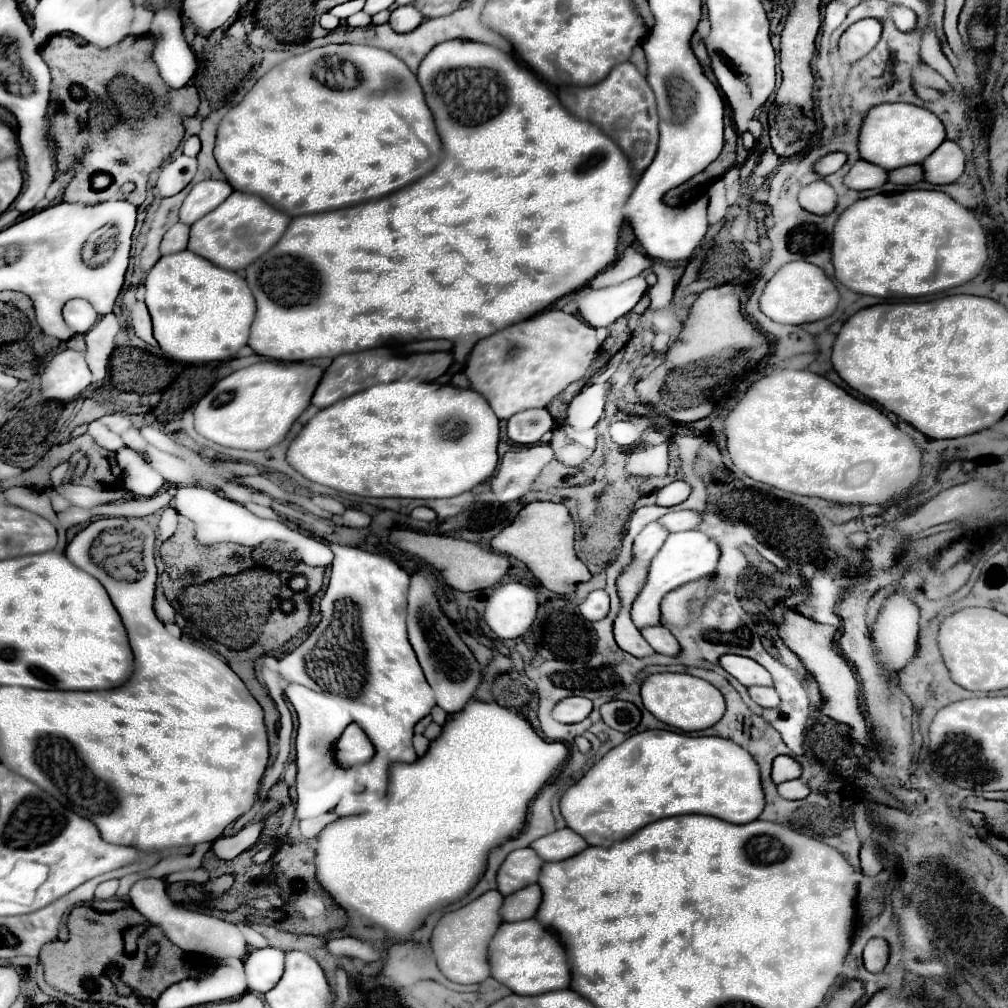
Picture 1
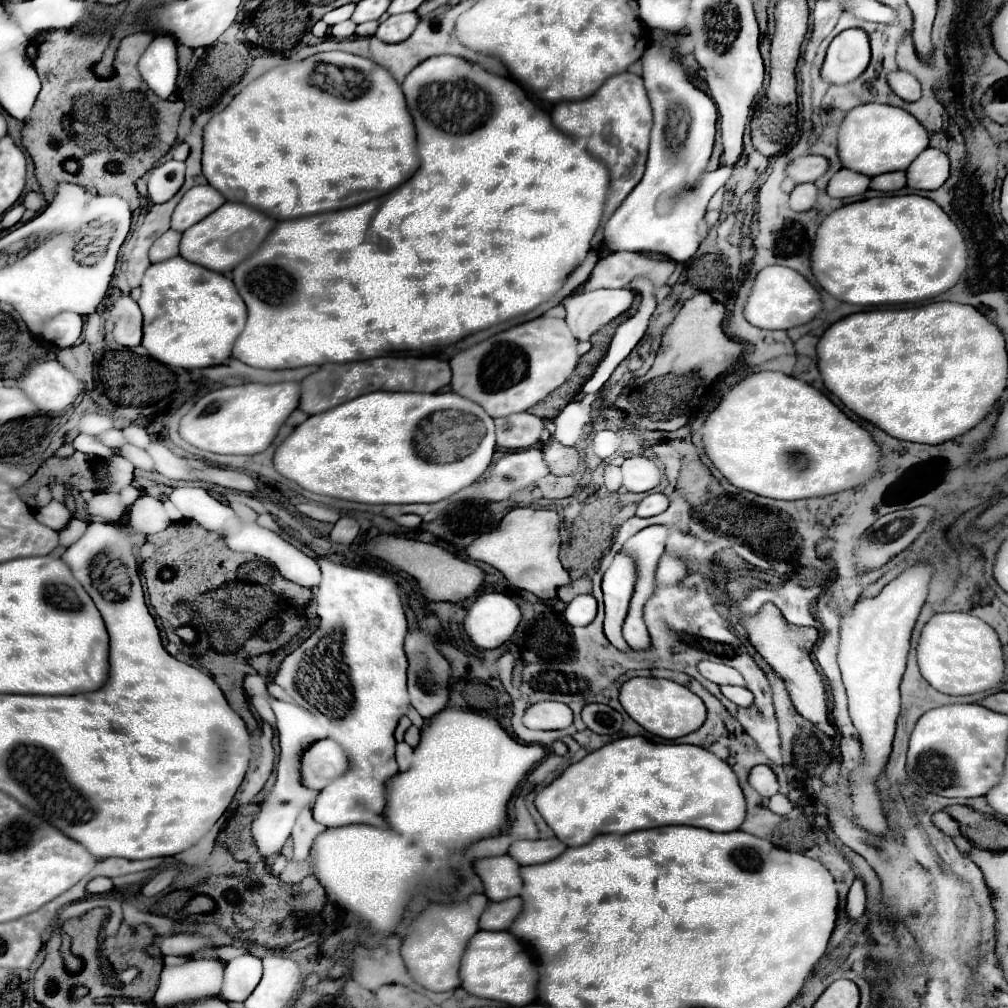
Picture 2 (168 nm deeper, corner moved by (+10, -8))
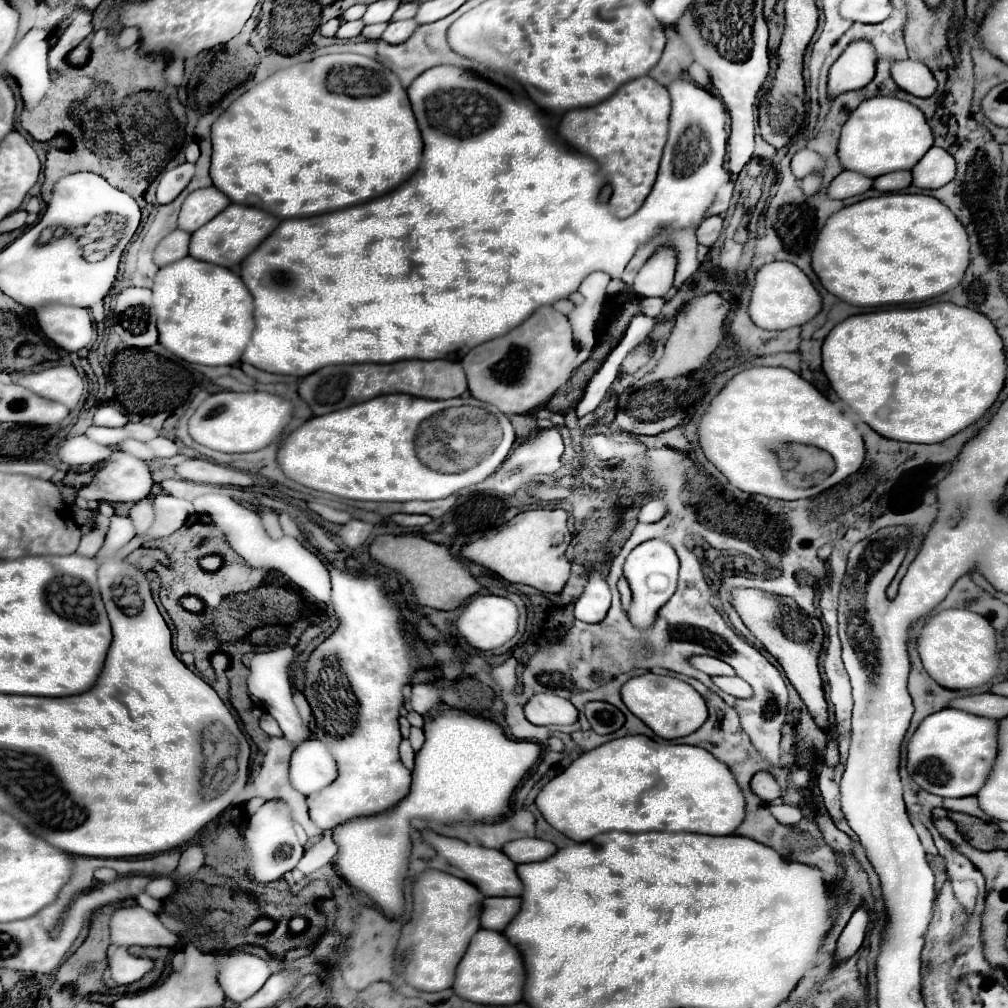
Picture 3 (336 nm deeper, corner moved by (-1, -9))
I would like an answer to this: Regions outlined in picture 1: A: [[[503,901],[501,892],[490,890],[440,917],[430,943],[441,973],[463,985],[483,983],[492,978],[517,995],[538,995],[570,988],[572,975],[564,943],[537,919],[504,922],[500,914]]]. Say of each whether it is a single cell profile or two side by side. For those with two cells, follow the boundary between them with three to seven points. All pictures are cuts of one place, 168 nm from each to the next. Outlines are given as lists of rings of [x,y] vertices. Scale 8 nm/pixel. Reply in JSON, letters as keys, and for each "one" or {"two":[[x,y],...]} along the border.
{"A":{"two":[[504,922],[496,930],[488,944],[488,963],[490,965],[491,977]]}}

